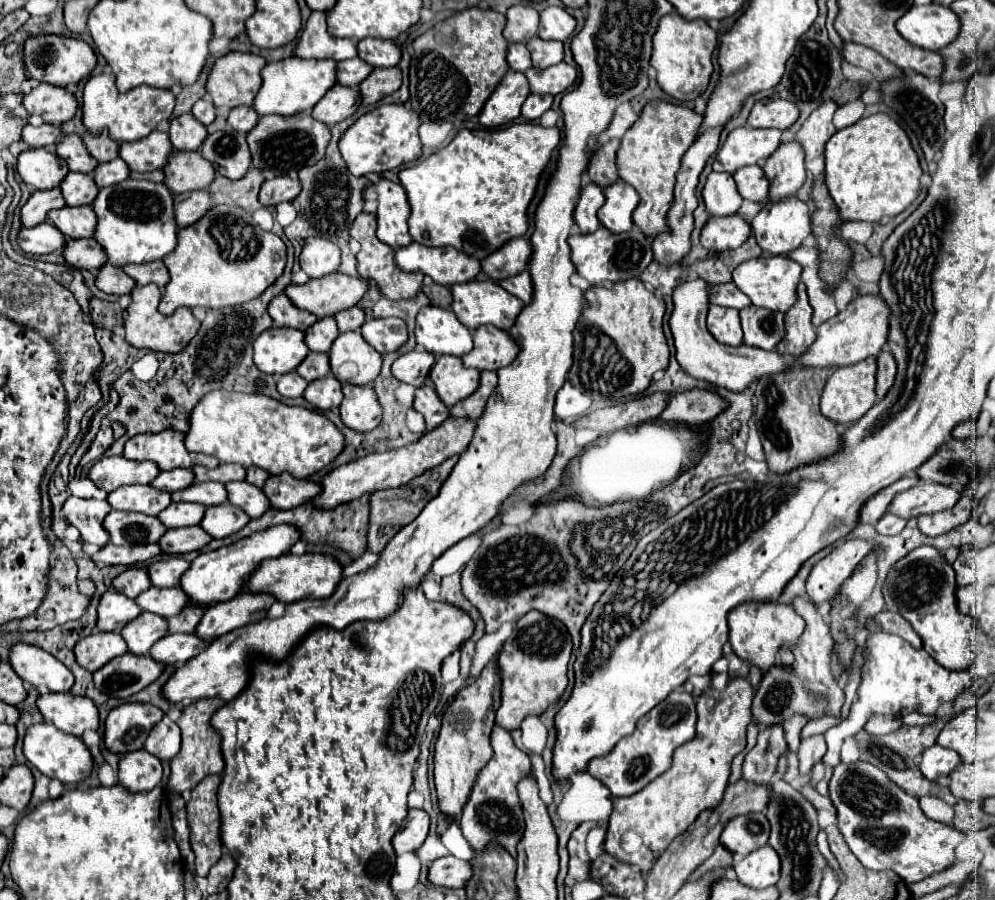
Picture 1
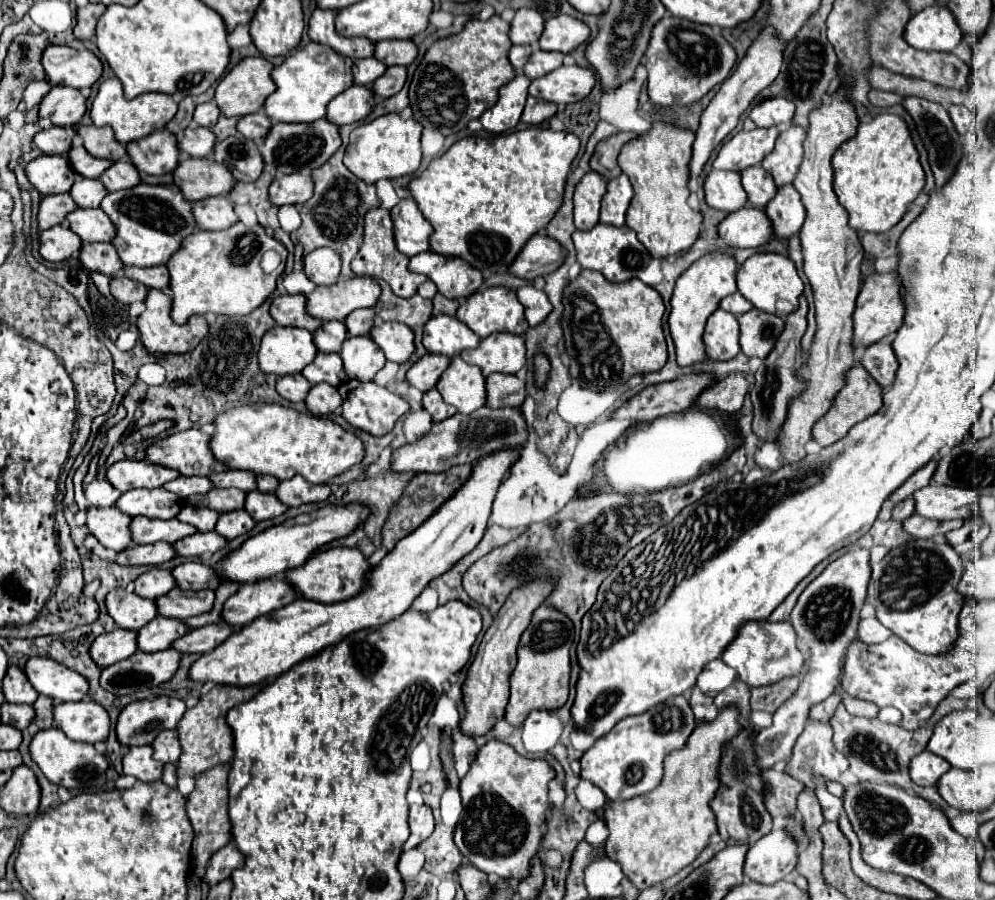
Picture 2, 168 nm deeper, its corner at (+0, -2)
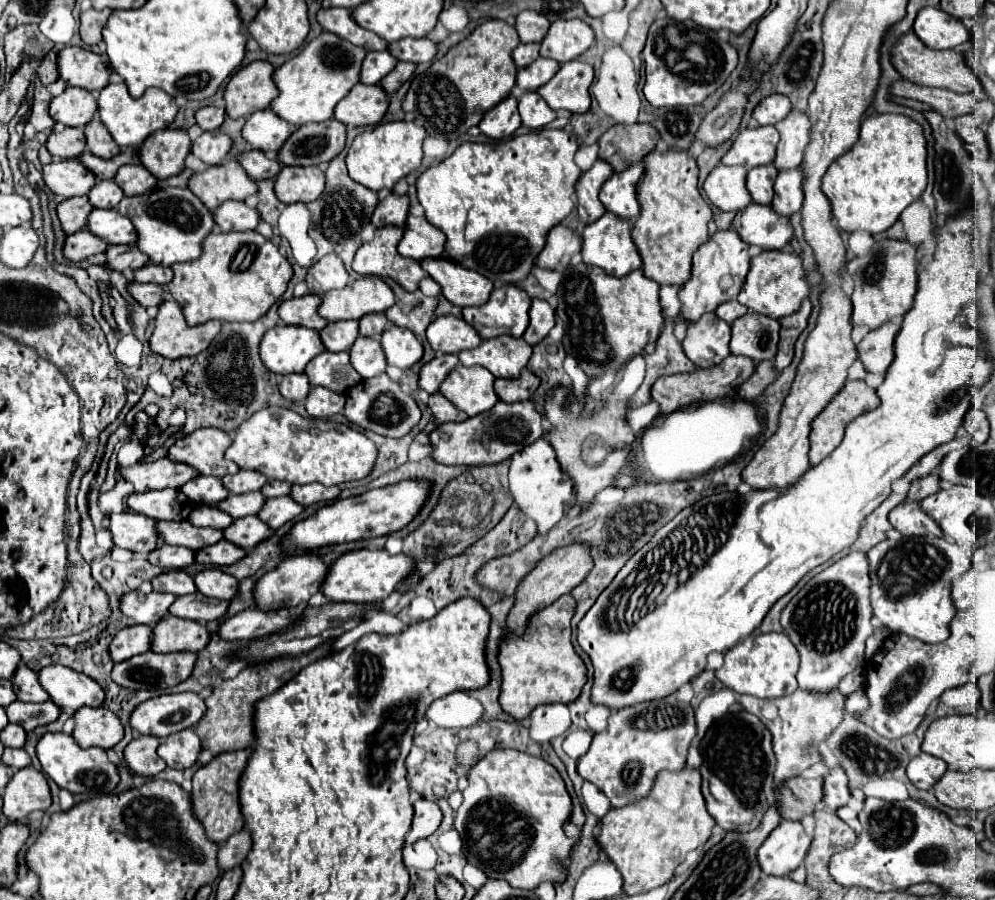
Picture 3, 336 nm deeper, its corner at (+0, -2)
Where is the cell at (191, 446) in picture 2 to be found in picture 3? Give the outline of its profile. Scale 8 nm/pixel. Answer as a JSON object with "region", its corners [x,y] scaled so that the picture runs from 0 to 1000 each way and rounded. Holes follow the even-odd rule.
{"region":[[[201,476],[181,489],[177,489],[167,509],[175,513],[185,513],[199,522],[199,527],[211,527],[211,529],[227,529],[235,527],[241,520],[225,509],[227,496],[231,496],[233,484],[219,478],[219,476]]]}

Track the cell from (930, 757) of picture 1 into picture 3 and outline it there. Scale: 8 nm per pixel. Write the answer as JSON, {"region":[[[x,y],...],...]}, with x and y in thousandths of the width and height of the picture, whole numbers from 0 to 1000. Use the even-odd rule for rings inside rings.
{"region":[[[925,838],[921,842],[915,844],[913,853],[911,853],[911,860],[915,864],[915,869],[921,873],[921,876],[927,876],[927,878],[935,878],[943,864],[947,864],[947,860],[953,856],[951,847],[947,847],[945,842],[939,842],[935,838]]]}

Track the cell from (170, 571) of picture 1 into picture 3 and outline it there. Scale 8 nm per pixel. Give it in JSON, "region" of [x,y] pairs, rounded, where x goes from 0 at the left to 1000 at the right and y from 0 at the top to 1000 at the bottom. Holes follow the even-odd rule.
{"region":[[[205,631],[205,633],[197,636],[193,642],[195,642],[199,658],[203,658],[205,662],[211,662],[211,664],[231,667],[239,658],[239,644],[235,640],[223,636],[221,631]]]}

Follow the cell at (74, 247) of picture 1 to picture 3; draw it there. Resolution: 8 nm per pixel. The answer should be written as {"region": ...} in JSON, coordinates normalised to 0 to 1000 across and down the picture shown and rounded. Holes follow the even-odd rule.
{"region":[[[109,273],[107,278],[107,298],[125,302],[125,300],[139,300],[149,291],[149,287],[137,278],[137,273]]]}

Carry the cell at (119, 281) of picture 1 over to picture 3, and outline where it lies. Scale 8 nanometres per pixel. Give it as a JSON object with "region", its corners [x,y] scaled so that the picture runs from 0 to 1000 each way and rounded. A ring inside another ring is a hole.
{"region":[[[133,313],[133,316],[129,316],[129,324],[145,342],[159,340],[163,336],[163,322],[157,316],[139,316],[139,313]]]}

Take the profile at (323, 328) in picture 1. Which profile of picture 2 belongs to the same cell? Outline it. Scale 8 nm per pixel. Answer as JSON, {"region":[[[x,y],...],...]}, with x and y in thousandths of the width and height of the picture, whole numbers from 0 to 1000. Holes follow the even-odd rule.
{"region":[[[334,356],[334,358],[326,358],[316,369],[316,382],[322,391],[340,391],[348,373],[350,373],[348,360],[342,356]]]}

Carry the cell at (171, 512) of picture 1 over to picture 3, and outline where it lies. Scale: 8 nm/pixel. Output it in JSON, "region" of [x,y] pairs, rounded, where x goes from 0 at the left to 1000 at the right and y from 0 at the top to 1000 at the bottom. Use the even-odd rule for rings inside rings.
{"region":[[[197,562],[191,573],[189,573],[191,582],[193,584],[203,584],[203,587],[219,587],[219,589],[225,589],[227,584],[233,582],[233,576],[219,567],[219,564],[213,564],[213,562]]]}

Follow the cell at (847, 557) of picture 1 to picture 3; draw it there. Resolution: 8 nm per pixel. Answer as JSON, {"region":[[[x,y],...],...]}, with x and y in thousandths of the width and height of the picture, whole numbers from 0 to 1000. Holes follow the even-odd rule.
{"region":[[[854,613],[824,638],[820,638],[786,678],[784,691],[794,713],[804,724],[802,764],[816,771],[834,771],[842,758],[868,733],[870,709],[876,704],[874,687],[874,640],[872,620],[866,613]]]}

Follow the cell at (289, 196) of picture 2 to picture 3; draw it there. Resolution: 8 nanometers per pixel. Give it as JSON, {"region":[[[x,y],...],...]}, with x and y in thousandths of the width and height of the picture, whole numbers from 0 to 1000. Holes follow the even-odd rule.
{"region":[[[285,184],[277,198],[275,213],[285,227],[316,224],[326,211],[326,191],[318,184]]]}

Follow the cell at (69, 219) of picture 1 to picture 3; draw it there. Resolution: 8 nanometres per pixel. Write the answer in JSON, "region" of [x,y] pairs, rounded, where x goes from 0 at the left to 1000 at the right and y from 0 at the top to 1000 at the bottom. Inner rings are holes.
{"region":[[[94,231],[88,240],[86,256],[111,271],[135,271],[137,269],[135,251],[131,249],[129,242],[121,240],[115,231],[113,233]]]}

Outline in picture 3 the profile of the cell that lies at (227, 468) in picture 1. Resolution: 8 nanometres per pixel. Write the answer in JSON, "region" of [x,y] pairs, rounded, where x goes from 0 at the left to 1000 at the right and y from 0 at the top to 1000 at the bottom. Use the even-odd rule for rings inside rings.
{"region":[[[241,522],[237,527],[229,527],[223,531],[225,542],[231,549],[247,549],[247,547],[255,547],[261,544],[267,538],[267,529],[255,522]]]}

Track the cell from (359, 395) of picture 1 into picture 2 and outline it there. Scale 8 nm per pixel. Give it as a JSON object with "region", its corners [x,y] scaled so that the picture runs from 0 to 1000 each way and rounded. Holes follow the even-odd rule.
{"region":[[[348,422],[340,429],[340,433],[342,433],[342,440],[346,444],[346,449],[344,449],[346,467],[350,471],[354,471],[356,476],[362,476],[362,478],[366,478],[370,482],[376,482],[376,484],[384,484],[384,482],[394,480],[400,464],[404,464],[412,456],[412,449],[404,440],[392,436],[386,429],[380,429],[378,424]]]}

